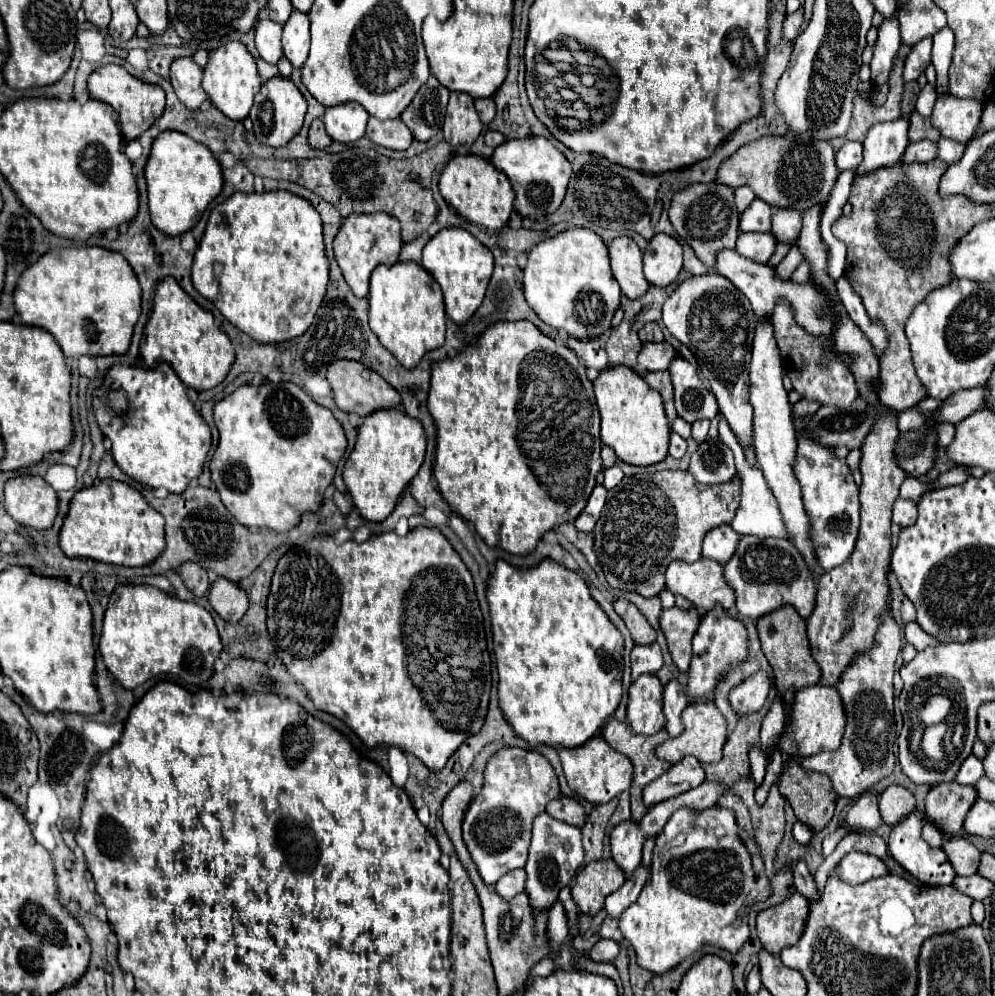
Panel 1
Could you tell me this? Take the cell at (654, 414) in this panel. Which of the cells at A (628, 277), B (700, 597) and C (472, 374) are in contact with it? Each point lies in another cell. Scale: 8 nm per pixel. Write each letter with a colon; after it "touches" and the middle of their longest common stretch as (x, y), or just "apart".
A: apart
B: apart
C: touches (598, 412)

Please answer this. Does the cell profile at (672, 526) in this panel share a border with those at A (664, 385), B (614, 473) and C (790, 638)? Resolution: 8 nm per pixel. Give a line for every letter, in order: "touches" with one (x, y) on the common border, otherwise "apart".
A: apart
B: touches (617, 484)
C: apart

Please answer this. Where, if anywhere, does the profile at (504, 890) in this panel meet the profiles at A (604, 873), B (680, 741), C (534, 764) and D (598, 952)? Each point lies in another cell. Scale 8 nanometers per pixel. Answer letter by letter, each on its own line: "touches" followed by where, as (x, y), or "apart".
A: apart
B: apart
C: touches (506, 873)
D: apart

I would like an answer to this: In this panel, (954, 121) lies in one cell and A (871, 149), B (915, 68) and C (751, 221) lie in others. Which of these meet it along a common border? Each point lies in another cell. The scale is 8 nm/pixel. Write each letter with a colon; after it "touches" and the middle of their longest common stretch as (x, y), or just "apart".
A: apart
B: apart
C: apart

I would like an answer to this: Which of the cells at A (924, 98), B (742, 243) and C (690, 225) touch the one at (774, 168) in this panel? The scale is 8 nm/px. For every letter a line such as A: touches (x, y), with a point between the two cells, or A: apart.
A: apart
B: apart
C: touches (725, 184)

